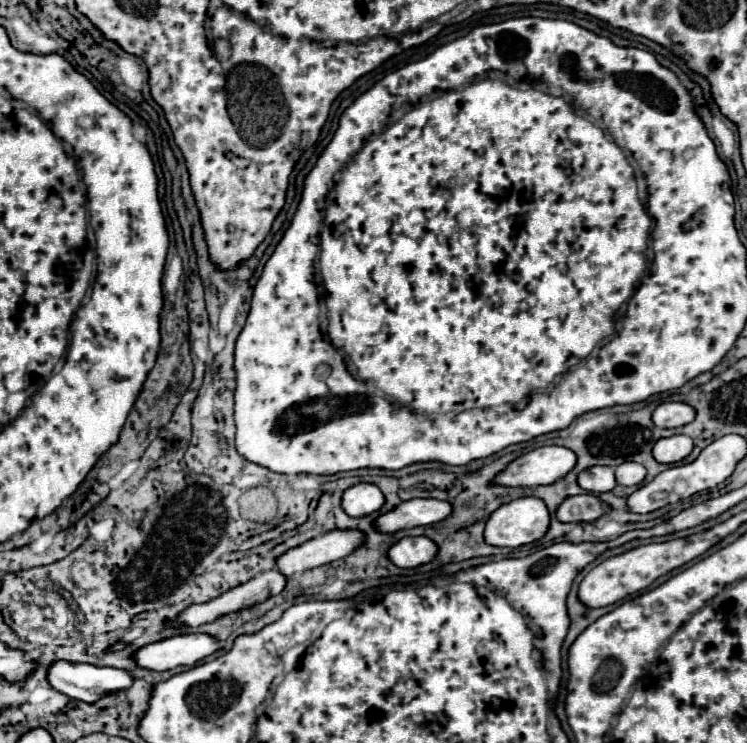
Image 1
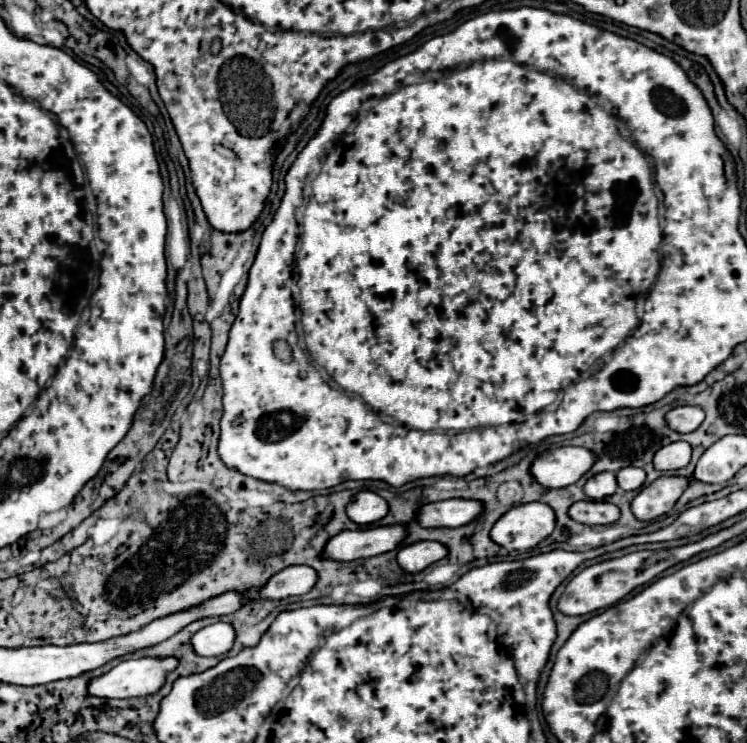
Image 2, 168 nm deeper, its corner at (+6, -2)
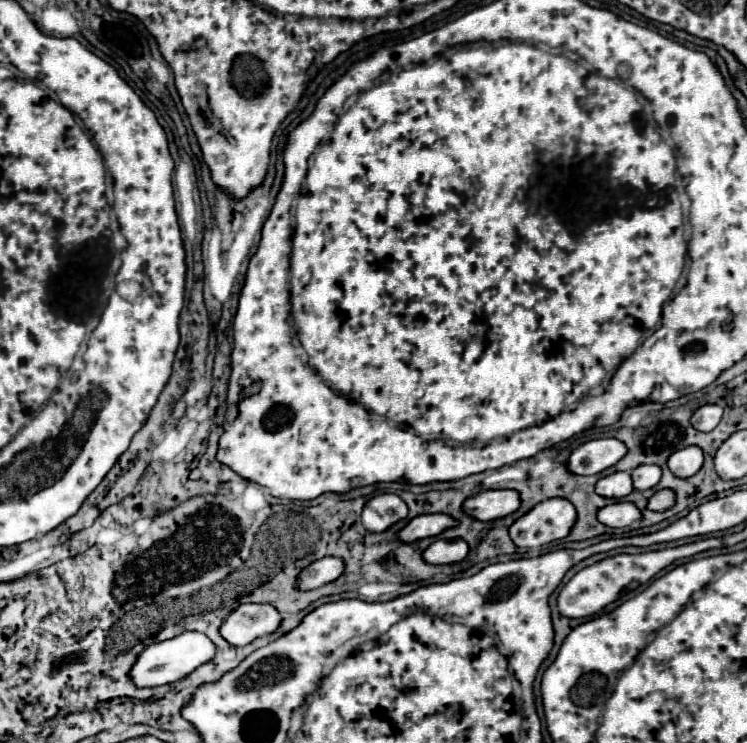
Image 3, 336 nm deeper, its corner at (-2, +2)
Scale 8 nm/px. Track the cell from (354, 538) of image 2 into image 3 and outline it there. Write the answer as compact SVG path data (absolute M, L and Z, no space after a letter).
M425 514L425 516L417 516L413 518L401 532L399 532L399 540L401 542L415 542L421 538L429 538L429 536L437 536L453 526L457 526L459 522L455 518L451 518L449 514Z

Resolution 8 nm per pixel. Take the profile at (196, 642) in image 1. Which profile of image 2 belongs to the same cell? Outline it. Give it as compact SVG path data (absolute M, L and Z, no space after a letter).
M215 622L193 634L191 646L199 656L221 656L231 650L233 640L235 640L233 626L225 622Z

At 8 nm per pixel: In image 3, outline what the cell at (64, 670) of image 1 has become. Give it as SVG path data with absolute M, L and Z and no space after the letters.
M183 632L183 634L175 636L173 640L165 640L165 642L159 642L159 644L153 644L153 646L145 648L145 652L141 652L141 656L137 658L137 662L131 670L131 678L141 688L171 684L171 682L177 682L177 680L189 676L201 664L209 662L215 656L215 652L217 652L215 644L205 634L201 634L201 632Z

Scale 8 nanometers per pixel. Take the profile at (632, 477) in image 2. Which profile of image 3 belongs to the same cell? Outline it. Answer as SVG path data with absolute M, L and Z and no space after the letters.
M653 464L651 466L639 466L639 468L635 468L631 472L631 476L633 476L633 486L637 490L649 490L649 488L653 488L653 486L659 484L659 480L661 480L661 468L653 466Z

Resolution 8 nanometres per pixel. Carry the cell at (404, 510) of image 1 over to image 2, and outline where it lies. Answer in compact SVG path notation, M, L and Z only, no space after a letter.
M441 500L419 508L417 522L423 528L455 528L479 516L483 506L475 500Z

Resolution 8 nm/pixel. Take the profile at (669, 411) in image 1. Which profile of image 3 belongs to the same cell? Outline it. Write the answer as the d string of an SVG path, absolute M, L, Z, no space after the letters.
M705 404L705 406L695 410L695 414L691 418L691 424L701 432L711 432L721 422L721 416L723 416L723 408L721 406Z

